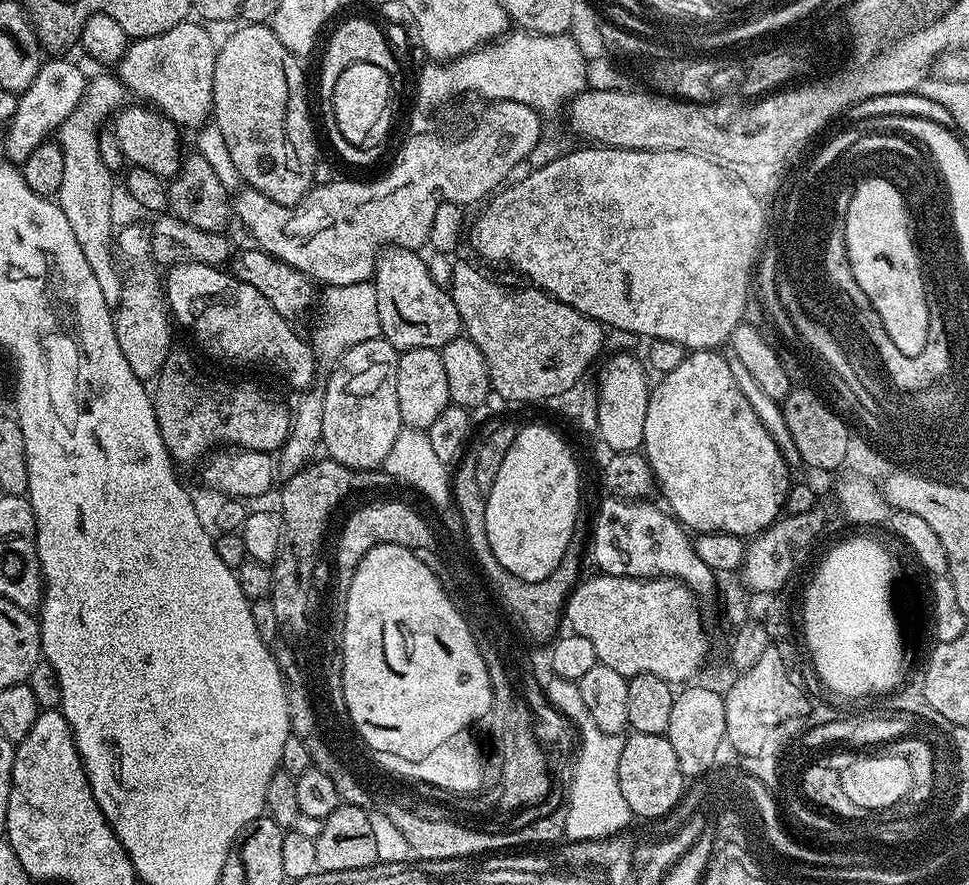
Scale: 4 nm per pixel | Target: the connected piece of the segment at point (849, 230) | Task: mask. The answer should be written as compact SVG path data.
M872 180L864 184L864 188L856 192L854 202L846 214L844 234L848 261L852 267L852 277L858 286L862 286L862 294L870 298L882 326L886 326L886 334L890 334L890 342L894 342L902 354L917 356L922 346L926 346L928 337L927 292L920 292L920 272L916 272L916 255L912 252L912 244L908 244L908 231L904 229L904 208L900 208L900 196L879 182Z

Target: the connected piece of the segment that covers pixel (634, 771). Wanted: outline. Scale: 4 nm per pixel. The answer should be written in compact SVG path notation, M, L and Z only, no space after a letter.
M632 732L622 746L622 758L618 758L618 784L622 786L622 798L626 798L626 806L630 806L633 817L645 816L650 822L656 822L666 815L686 789L686 777L678 766L678 757L674 755L674 746L670 746L667 735Z

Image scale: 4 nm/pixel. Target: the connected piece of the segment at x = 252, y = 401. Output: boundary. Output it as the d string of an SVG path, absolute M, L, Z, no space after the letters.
M173 355L160 375L154 381L152 405L156 411L158 430L162 434L162 442L168 453L172 455L177 465L192 464L196 459L207 457L213 450L219 449L220 444L233 444L236 450L249 452L279 453L288 441L292 431L293 413L276 396L271 396L264 388L256 384L231 384L228 380L211 380L204 372L199 372L192 365L188 356Z

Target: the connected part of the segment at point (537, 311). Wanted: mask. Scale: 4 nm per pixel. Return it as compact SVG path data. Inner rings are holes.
M456 264L452 268L450 295L458 306L463 331L482 350L490 374L492 392L504 400L540 400L547 402L554 394L561 394L584 380L584 371L597 363L596 355L606 348L606 328L594 318L574 310L566 302L556 300L535 286L511 288L483 276L472 264Z

